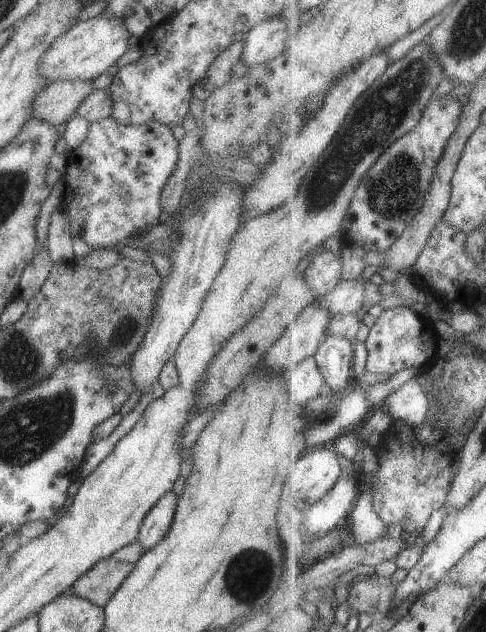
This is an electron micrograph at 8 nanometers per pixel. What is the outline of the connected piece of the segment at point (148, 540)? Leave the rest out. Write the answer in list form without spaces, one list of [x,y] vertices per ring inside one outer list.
[[[171,490],[165,492],[143,517],[138,530],[137,544],[144,551],[153,548],[165,536],[173,518],[177,497]]]

